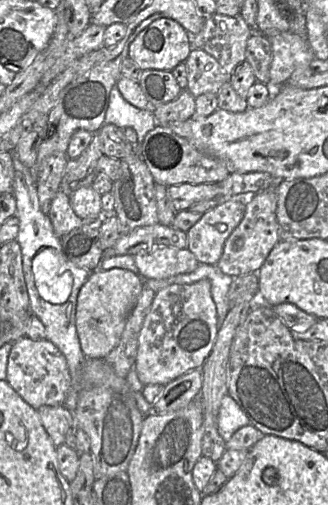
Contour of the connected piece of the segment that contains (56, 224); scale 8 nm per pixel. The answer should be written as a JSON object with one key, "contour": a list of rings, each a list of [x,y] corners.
{"contour":[[[59,190],[51,203],[48,216],[57,236],[63,237],[72,230],[85,224],[86,221],[99,221],[100,225],[100,221],[105,216],[105,213],[102,211],[101,216],[97,219],[83,220],[74,212],[70,204],[70,197]]]}

